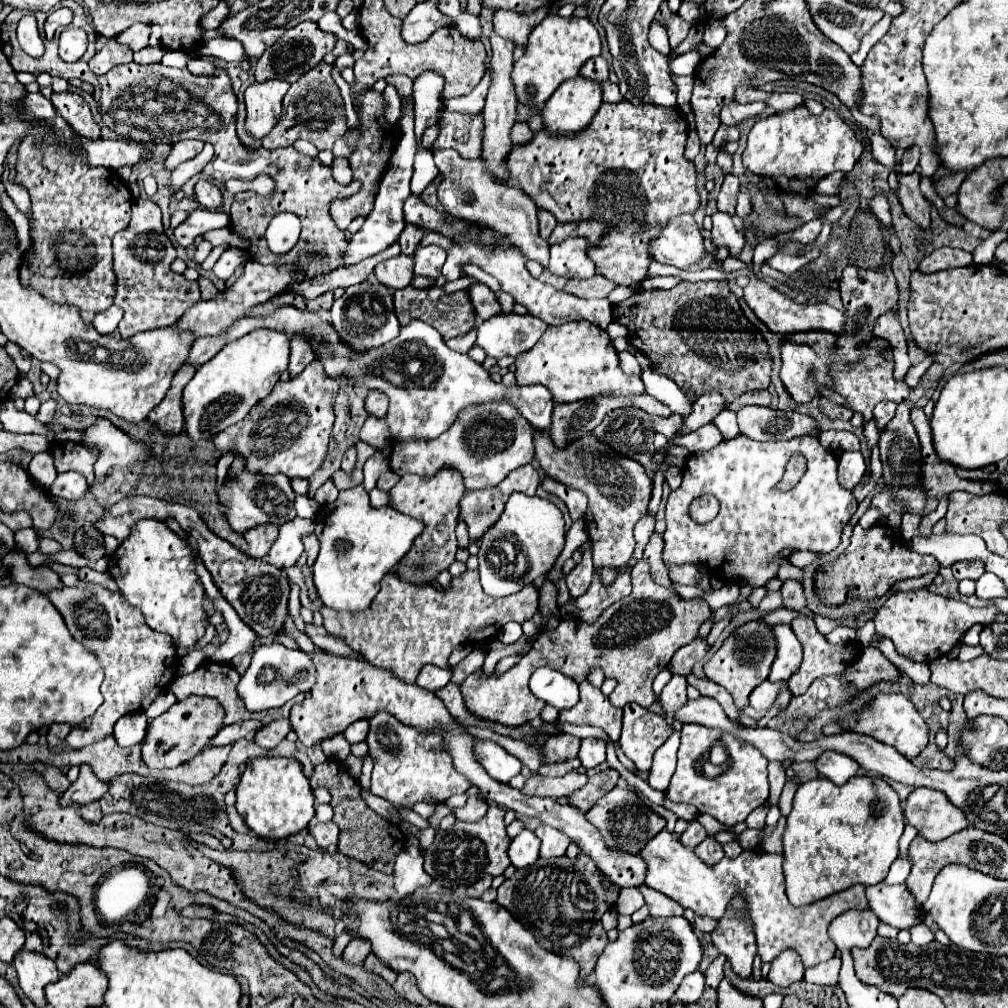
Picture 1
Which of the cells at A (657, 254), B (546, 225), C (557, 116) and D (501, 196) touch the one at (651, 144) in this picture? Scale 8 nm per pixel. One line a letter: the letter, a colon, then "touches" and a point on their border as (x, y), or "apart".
A: touches (660, 231)
B: touches (549, 212)
C: touches (579, 130)
D: touches (526, 194)

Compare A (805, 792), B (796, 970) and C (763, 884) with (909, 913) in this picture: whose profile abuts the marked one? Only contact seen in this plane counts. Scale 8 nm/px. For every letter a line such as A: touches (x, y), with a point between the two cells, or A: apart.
A: touches (874, 884)
B: apart
C: touches (867, 899)

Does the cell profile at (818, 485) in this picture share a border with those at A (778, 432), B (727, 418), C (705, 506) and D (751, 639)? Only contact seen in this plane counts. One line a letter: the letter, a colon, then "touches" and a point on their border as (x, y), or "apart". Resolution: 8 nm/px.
A: touches (775, 440)
B: touches (732, 438)
C: touches (701, 496)
D: apart

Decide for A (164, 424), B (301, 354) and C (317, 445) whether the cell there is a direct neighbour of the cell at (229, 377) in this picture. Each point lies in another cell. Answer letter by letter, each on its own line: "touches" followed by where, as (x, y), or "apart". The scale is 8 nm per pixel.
A: touches (181, 399)
B: touches (289, 353)
C: touches (248, 412)

